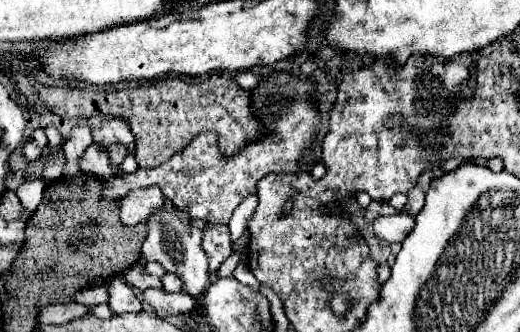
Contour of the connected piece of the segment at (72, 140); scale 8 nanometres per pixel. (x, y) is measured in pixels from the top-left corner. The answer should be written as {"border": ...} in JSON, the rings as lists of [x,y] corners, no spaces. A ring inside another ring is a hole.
{"border":[[[80,125],[80,127],[74,127],[72,133],[68,135],[66,143],[64,143],[64,153],[68,159],[78,159],[84,149],[92,143],[92,133],[90,133],[90,127],[88,125]]]}

